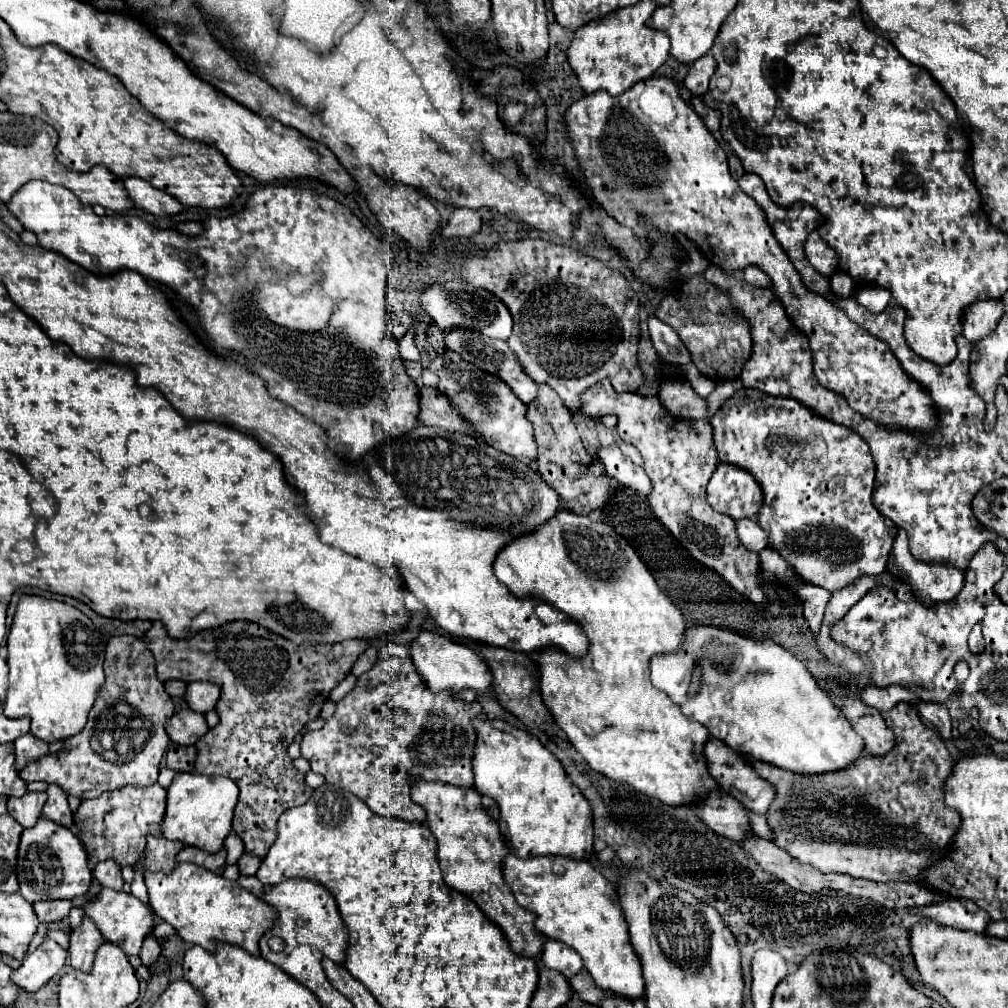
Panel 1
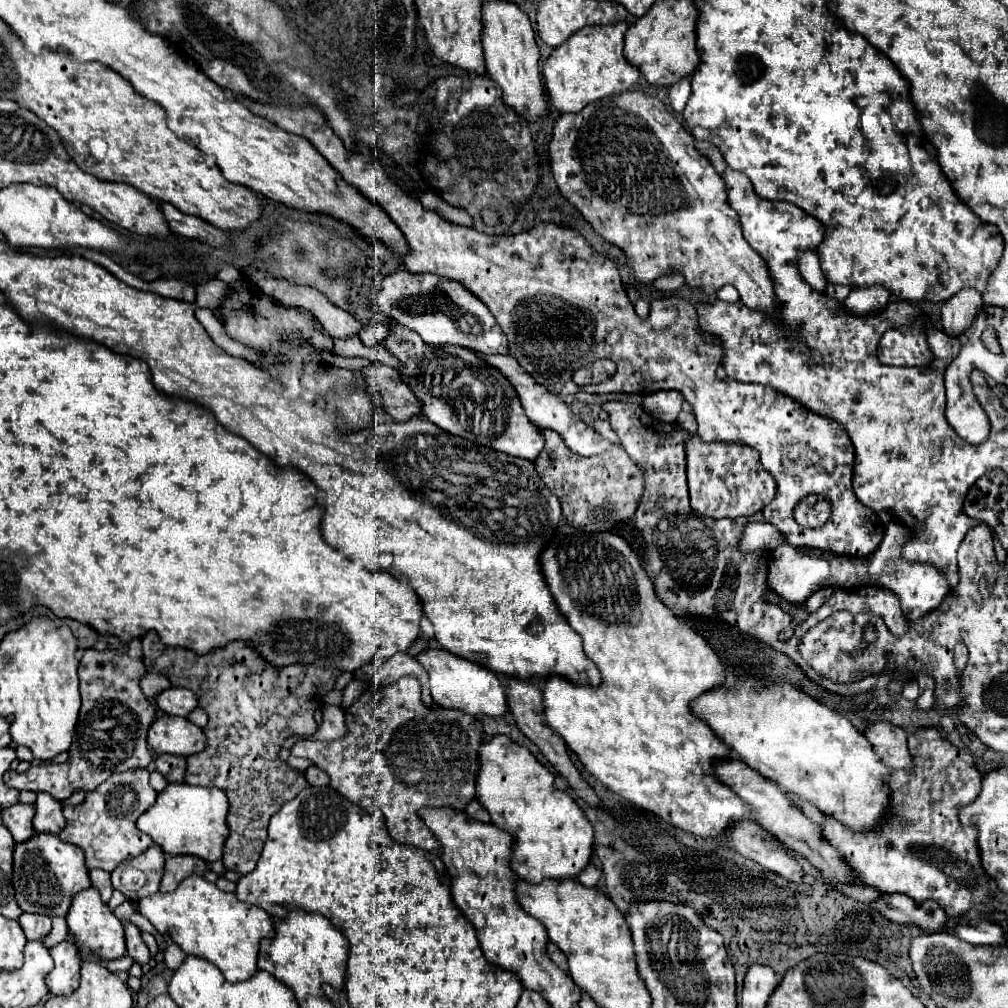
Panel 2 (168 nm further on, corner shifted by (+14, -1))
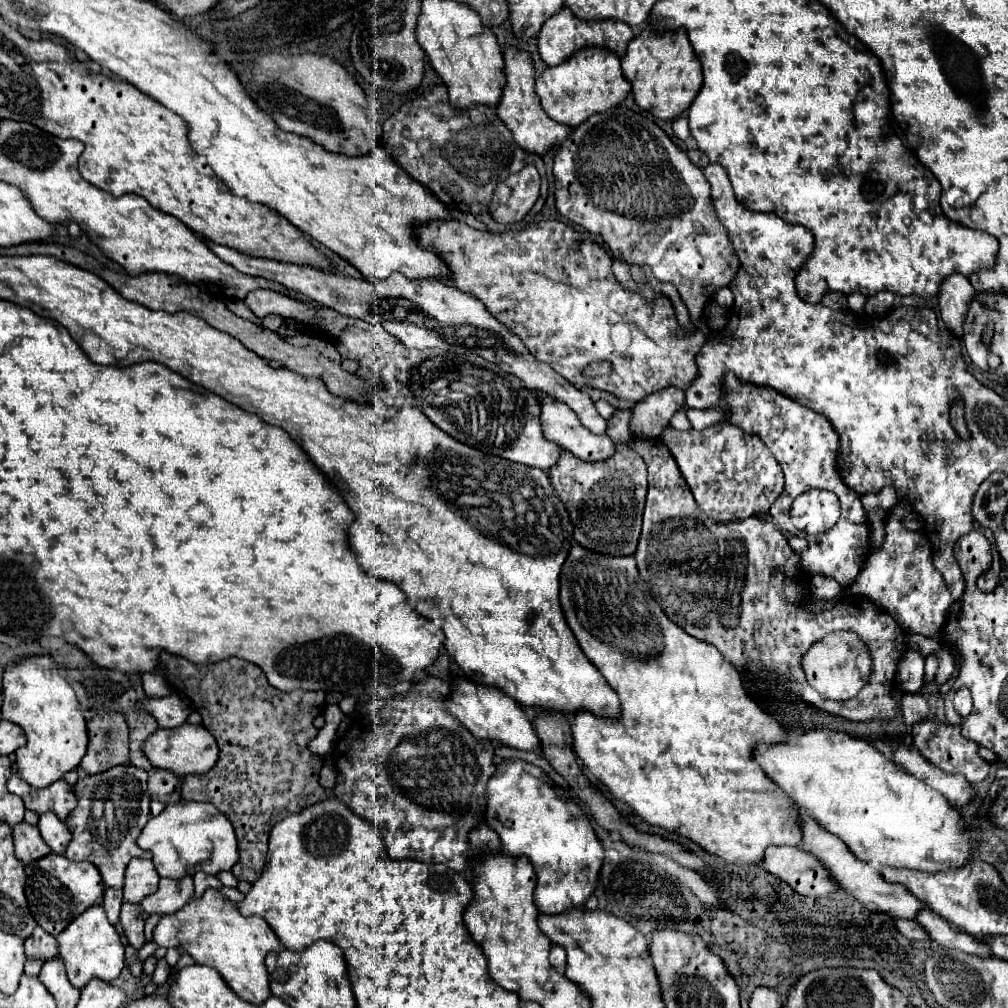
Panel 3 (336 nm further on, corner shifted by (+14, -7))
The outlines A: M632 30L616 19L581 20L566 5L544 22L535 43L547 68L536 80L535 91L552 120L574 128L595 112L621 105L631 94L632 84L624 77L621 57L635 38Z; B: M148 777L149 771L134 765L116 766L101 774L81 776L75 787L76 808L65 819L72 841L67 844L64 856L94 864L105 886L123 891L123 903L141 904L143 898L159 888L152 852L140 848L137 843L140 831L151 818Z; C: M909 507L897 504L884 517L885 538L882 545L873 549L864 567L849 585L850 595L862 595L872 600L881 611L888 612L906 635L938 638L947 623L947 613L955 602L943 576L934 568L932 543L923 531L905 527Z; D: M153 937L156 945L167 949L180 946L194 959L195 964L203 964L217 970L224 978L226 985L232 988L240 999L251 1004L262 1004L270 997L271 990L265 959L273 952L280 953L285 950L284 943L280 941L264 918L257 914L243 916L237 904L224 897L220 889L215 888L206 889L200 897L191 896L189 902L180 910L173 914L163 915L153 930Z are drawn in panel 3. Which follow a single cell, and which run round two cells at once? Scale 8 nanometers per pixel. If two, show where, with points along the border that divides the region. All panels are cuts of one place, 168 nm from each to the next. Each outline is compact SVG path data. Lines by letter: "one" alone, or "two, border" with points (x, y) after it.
A: two, border (620, 57), (608, 47), (585, 45), (563, 61), (547, 66)
B: two, border (150, 859), (135, 857), (127, 864), (121, 889)
C: one
D: one

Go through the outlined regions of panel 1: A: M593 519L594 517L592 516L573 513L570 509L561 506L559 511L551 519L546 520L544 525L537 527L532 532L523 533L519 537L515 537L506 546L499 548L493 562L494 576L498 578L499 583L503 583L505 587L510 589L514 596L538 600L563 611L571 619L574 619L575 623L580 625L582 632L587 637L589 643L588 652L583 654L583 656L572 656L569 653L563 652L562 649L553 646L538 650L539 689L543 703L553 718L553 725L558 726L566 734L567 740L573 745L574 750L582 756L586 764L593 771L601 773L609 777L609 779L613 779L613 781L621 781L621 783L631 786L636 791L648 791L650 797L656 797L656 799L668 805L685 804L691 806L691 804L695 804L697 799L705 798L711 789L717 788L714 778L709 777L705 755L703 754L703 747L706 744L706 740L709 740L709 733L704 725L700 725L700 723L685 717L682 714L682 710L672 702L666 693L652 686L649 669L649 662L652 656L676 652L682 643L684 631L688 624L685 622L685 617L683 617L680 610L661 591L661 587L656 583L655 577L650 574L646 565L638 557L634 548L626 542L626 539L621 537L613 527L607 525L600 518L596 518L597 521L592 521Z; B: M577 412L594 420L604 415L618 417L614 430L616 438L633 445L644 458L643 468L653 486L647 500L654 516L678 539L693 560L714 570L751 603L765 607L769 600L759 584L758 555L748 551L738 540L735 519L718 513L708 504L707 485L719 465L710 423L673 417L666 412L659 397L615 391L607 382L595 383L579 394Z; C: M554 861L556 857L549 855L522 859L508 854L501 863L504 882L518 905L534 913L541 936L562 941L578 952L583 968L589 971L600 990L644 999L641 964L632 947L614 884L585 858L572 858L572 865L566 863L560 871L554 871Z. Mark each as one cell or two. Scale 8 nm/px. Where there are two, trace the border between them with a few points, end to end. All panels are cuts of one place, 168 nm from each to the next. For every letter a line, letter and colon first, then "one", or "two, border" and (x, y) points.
A: one
B: one
C: one

